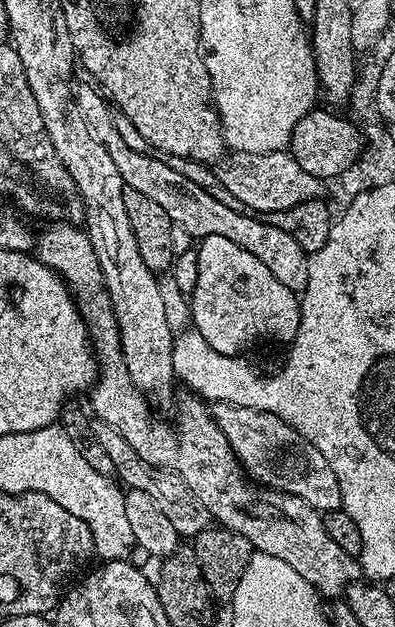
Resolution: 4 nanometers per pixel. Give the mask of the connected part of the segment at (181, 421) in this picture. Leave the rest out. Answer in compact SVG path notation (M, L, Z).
M50 223L47 225L50 226L42 234L40 232L37 234L36 256L40 263L44 263L66 282L71 295L74 296L74 304L78 307L82 322L90 333L100 374L94 381L92 390L88 395L90 405L95 413L93 416L106 425L112 426L114 430L120 431L121 435L128 441L129 446L144 462L154 468L169 469L170 472L178 474L196 499L200 499L200 503L204 503L204 507L210 512L211 518L221 528L236 531L236 535L244 535L244 539L248 539L248 543L252 543L252 547L257 552L273 555L276 559L284 559L284 563L288 563L288 567L292 567L292 571L296 575L300 575L303 582L311 585L323 598L334 599L345 594L349 585L363 576L361 564L355 557L348 555L348 551L343 551L333 539L328 539L328 531L324 531L324 523L322 522L323 514L308 503L304 503L304 499L291 493L279 493L277 489L269 487L259 491L251 484L242 464L238 462L237 455L232 451L224 431L220 431L220 427L215 423L213 412L208 408L207 402L196 395L186 395L190 397L183 400L181 398L176 405L176 410L178 409L176 429L166 423L157 424L154 421L153 415L155 416L155 414L149 401L139 392L128 375L128 367L122 354L122 339L118 330L118 320L102 278L100 263L96 259L96 251L90 242L90 234L86 232L85 228L74 223Z

